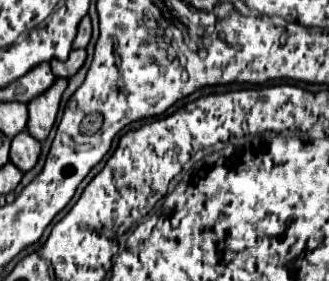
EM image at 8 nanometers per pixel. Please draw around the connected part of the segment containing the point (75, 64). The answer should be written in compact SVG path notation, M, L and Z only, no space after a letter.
M73 49L67 61L51 61L51 69L55 73L55 77L63 77L69 79L73 77L85 63L85 49Z

